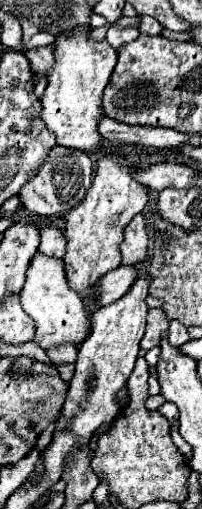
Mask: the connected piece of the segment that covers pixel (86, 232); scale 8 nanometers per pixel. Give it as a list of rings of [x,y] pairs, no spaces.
[[[109,153],[99,161],[93,185],[85,193],[85,199],[71,209],[67,215],[67,253],[63,257],[65,261],[65,275],[69,281],[69,287],[85,301],[85,309],[89,309],[89,317],[93,315],[93,309],[99,309],[97,301],[93,301],[93,285],[107,273],[121,265],[121,237],[123,227],[147,205],[149,189],[139,185],[131,173],[135,167],[119,165],[117,155]]]

